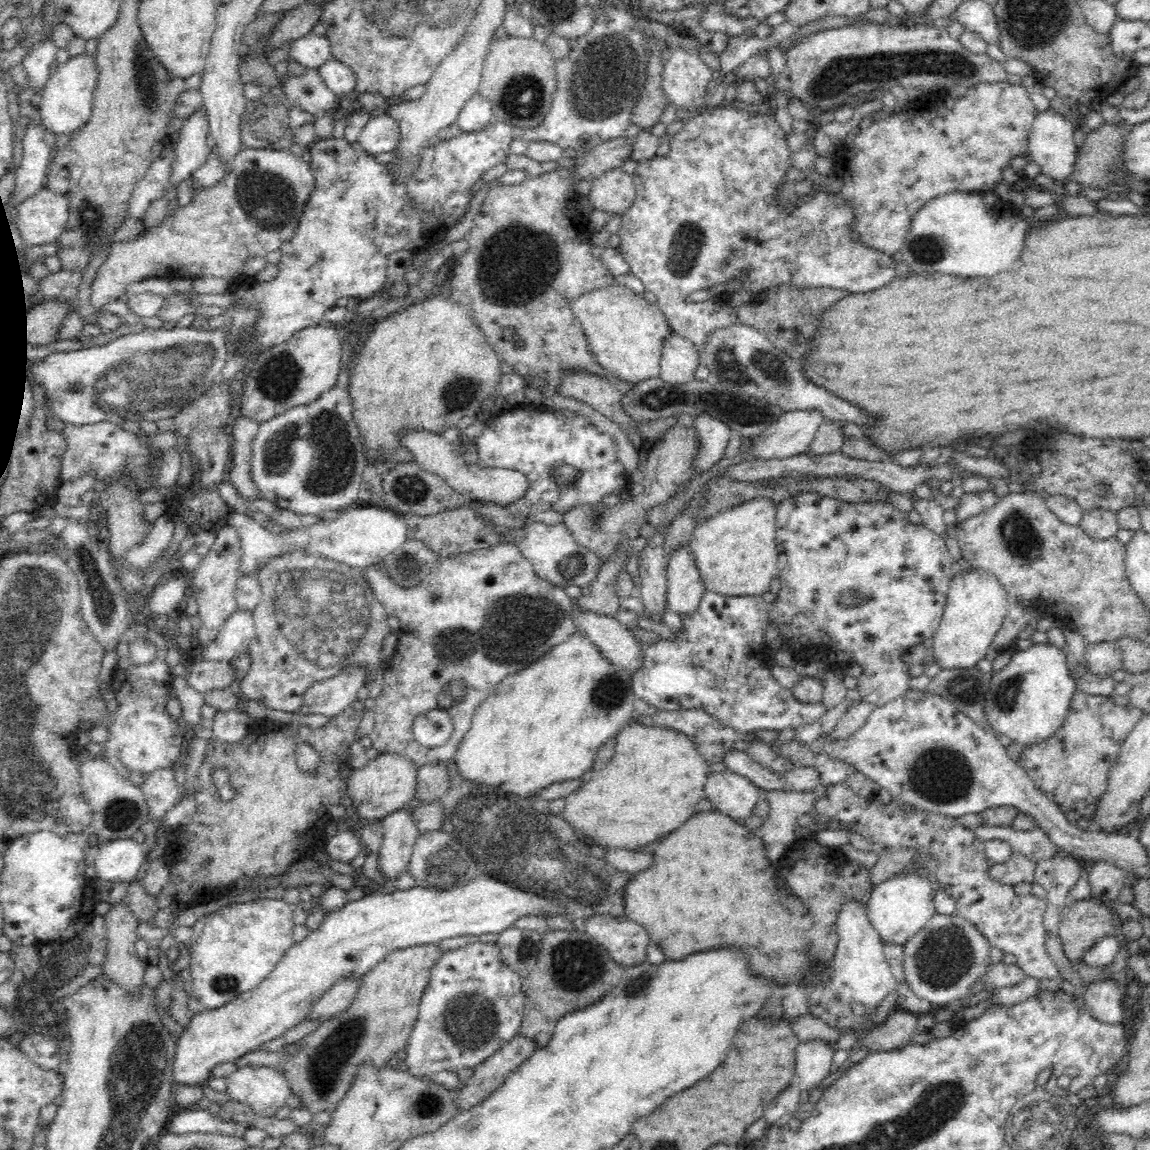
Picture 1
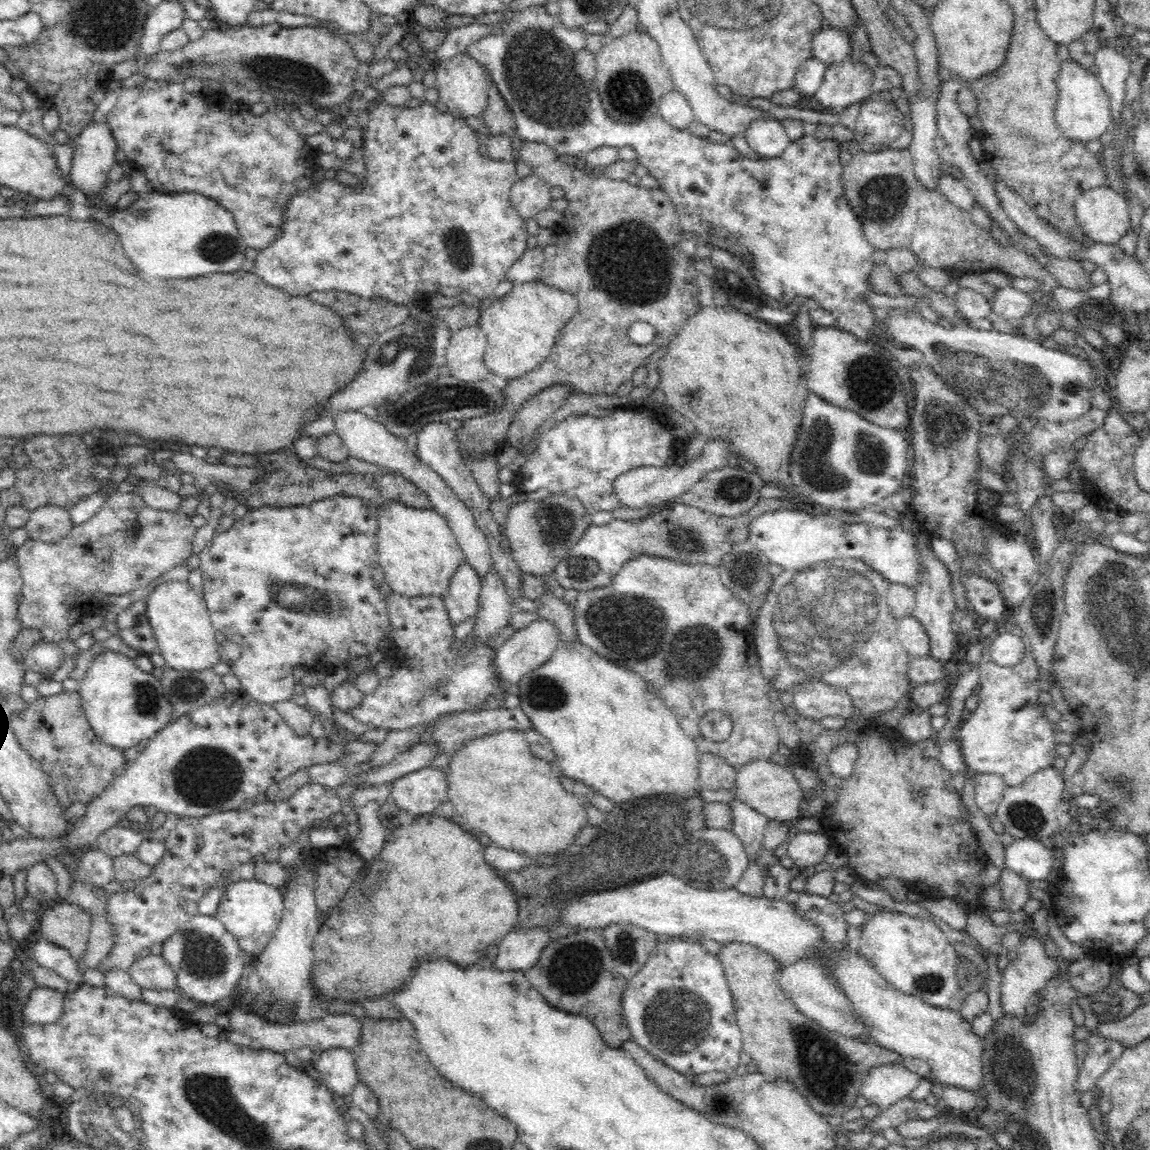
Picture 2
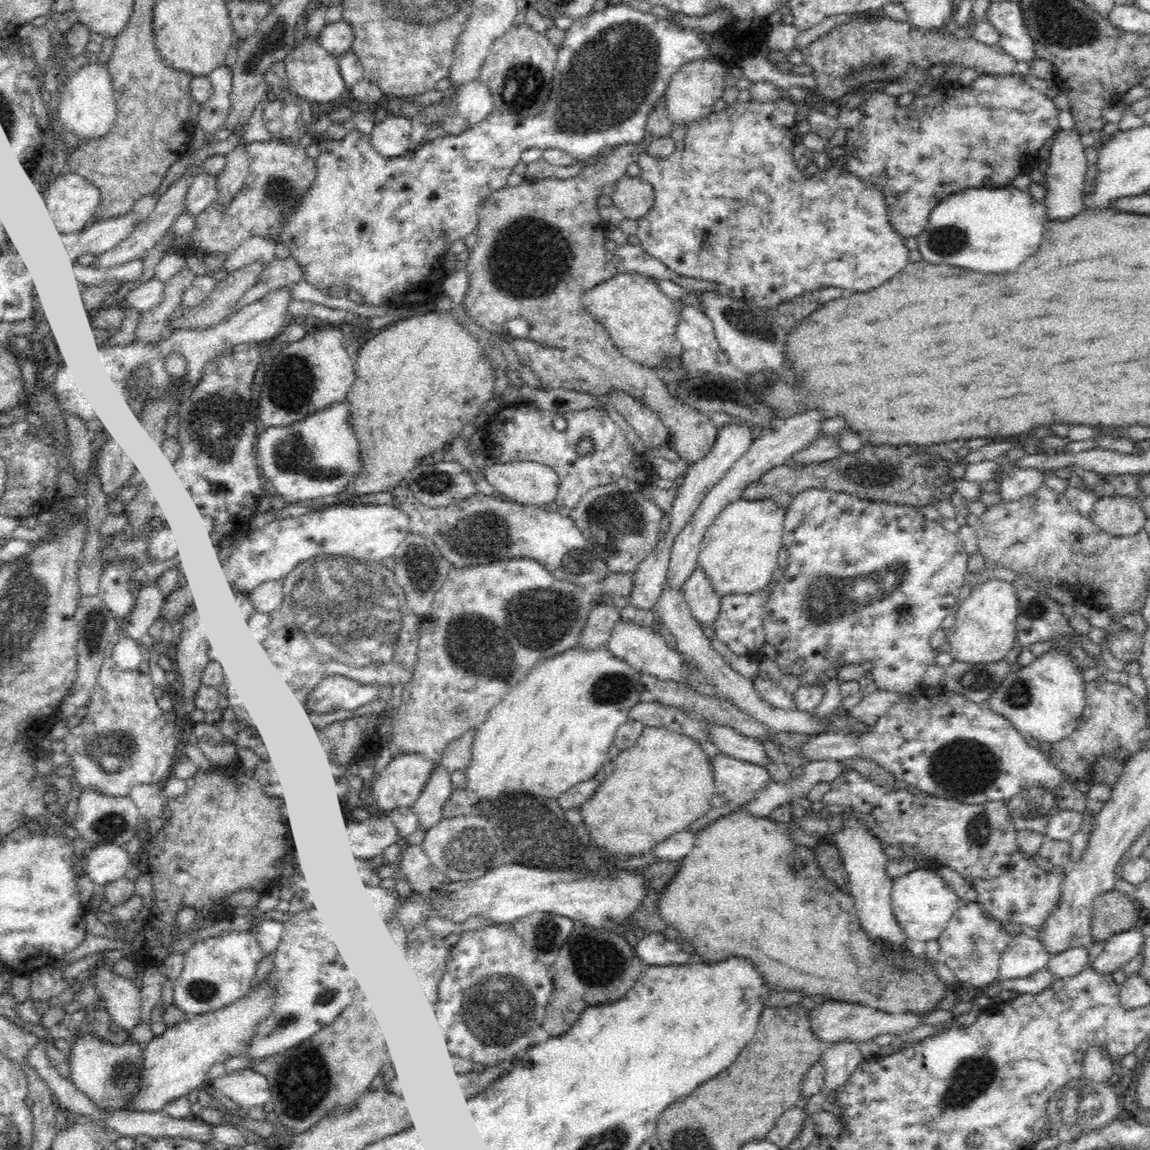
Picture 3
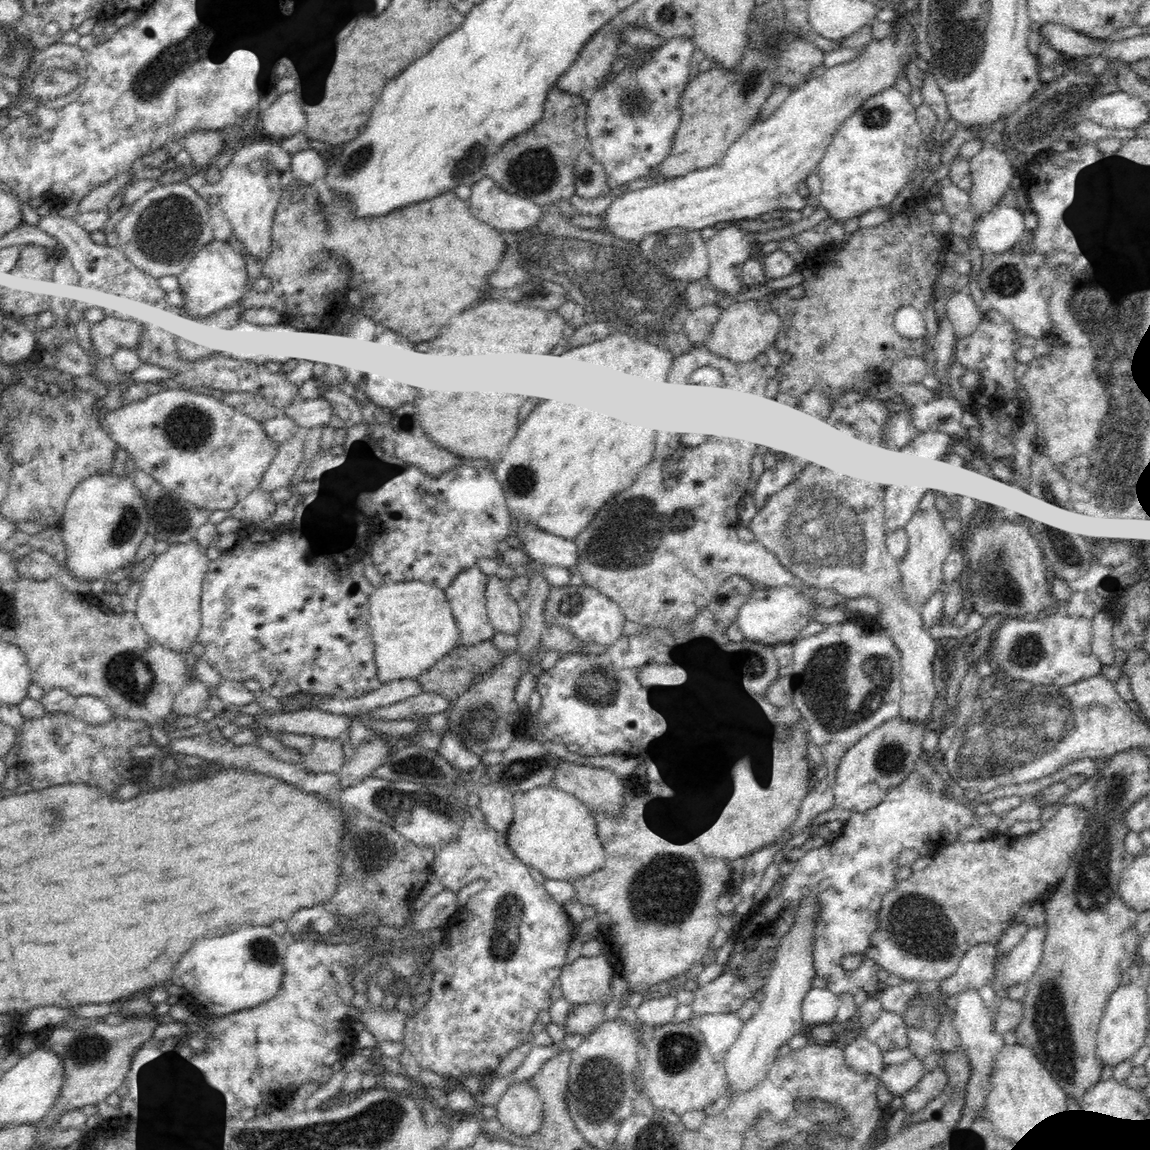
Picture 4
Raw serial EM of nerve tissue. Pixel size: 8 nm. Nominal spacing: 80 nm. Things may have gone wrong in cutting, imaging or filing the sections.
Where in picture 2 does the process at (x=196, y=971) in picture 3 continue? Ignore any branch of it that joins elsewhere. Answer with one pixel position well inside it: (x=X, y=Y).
(x=913, y=954)

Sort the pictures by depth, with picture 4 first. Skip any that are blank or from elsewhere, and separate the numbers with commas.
4, 1, 2, 3

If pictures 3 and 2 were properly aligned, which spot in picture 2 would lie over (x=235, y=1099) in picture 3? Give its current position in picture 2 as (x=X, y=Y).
(x=897, y=1091)

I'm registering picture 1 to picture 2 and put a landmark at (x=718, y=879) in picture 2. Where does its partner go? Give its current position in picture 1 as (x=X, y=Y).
(x=431, y=879)

